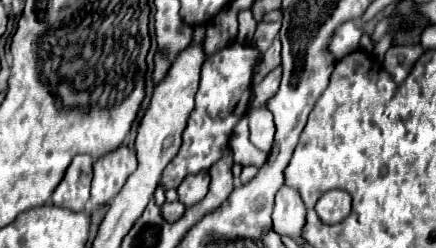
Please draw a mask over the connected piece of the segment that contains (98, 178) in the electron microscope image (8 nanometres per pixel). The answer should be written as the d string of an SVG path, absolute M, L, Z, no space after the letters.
M118 146L110 154L94 162L94 180L92 180L92 202L102 206L108 204L122 188L126 178L136 168L136 154L126 146Z

